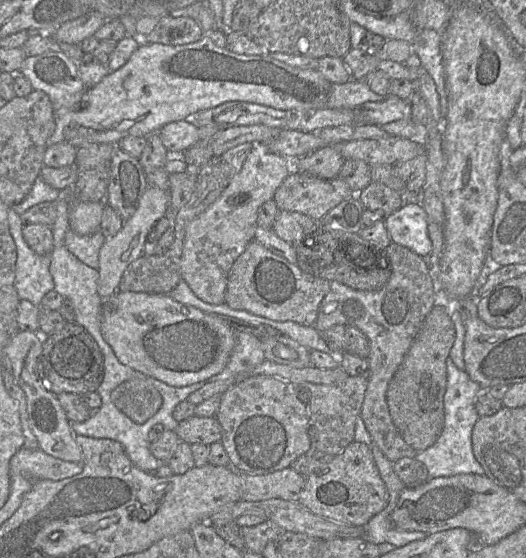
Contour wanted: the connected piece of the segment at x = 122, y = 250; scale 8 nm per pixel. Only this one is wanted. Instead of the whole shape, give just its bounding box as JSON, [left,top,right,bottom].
[97,187,169,301]

